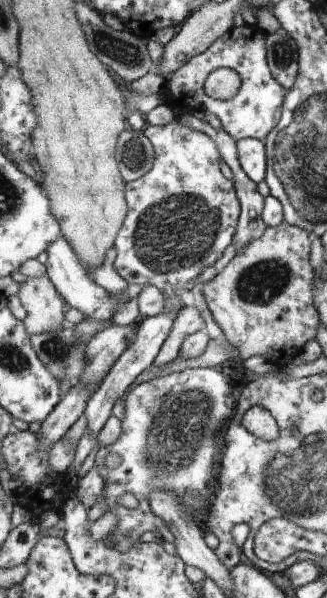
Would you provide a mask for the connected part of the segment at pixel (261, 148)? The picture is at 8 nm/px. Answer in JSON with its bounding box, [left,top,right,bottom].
[237,138,268,183]

